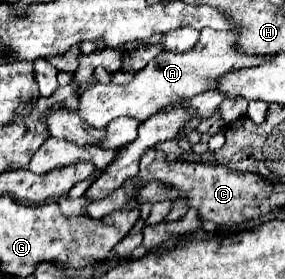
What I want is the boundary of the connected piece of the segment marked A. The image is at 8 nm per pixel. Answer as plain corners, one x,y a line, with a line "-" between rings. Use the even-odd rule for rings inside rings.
202,29
200,41
184,53
164,51
158,57
154,57
144,69
140,69
134,79
128,85
104,85
94,83
84,89
80,95
80,113
86,119
88,125
102,129
112,119
128,115
134,119
148,119
156,111
160,111
164,105
170,105
176,99
192,99
198,93
204,93
212,89
220,77
224,77
230,71
254,67
256,63
262,63
266,55
248,55
238,47
238,33
236,31
216,31
216,29

